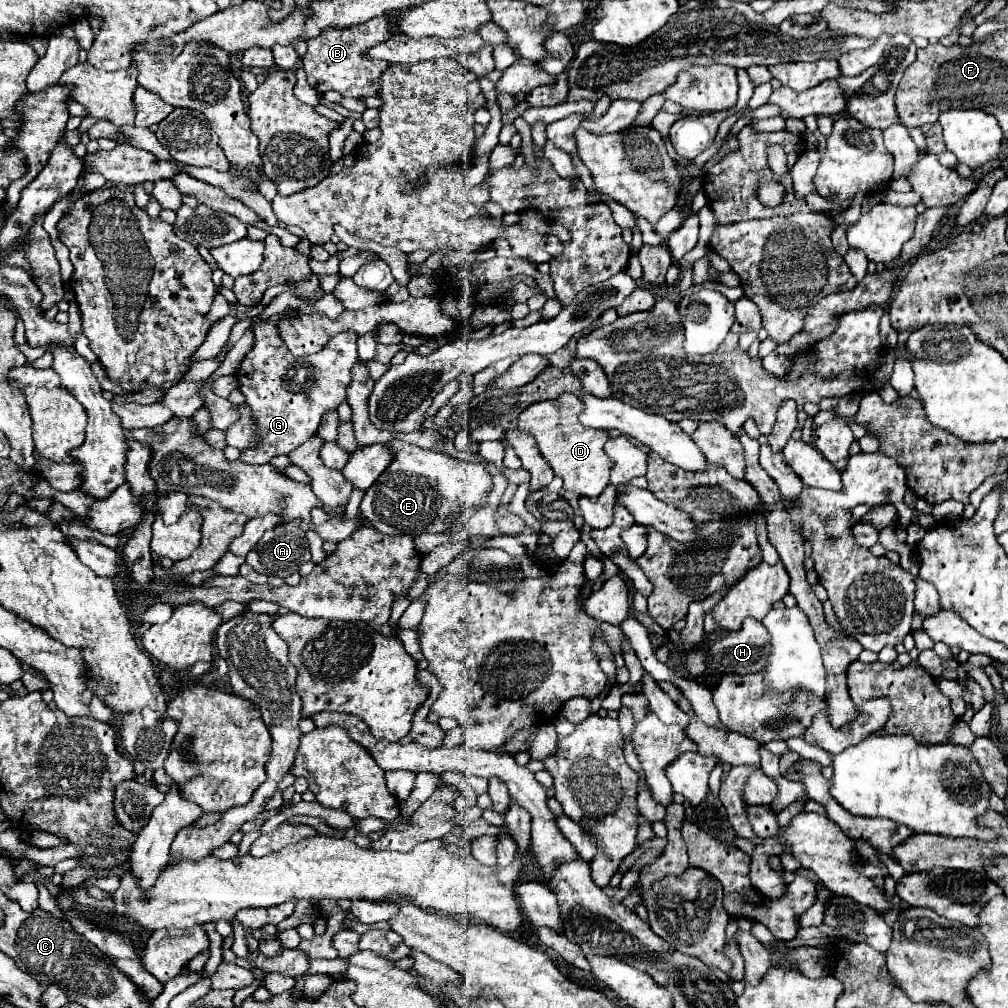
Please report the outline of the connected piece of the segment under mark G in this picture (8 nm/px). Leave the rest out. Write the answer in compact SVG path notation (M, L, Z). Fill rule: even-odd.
M278 315L260 323L254 329L254 345L244 357L236 379L240 391L246 397L246 405L252 409L252 425L258 435L254 447L242 449L242 459L252 465L268 463L274 455L288 455L304 441L316 435L322 415L328 409L336 409L344 399L352 381L352 367L360 363L356 349L356 333L340 333L328 341L316 355L294 357L288 353L280 335L276 335Z

